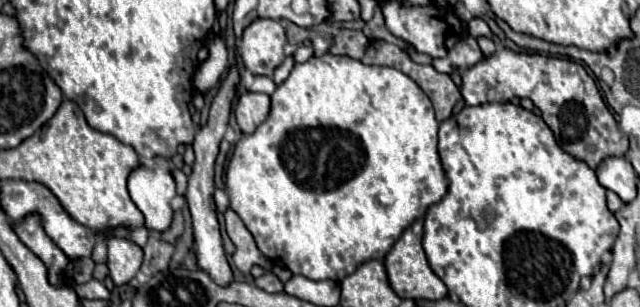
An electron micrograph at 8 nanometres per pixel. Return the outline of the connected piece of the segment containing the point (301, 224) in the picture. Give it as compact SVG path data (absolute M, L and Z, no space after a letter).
M324 54L320 58L310 58L304 64L296 64L290 76L274 90L272 94L272 110L264 124L256 128L254 134L244 134L236 144L234 156L228 164L226 174L226 192L230 198L230 208L242 218L244 226L256 240L258 250L284 268L290 268L292 274L300 274L308 280L334 280L340 282L344 276L352 274L358 264L366 260L384 260L388 250L400 238L400 234L418 218L426 214L426 210L440 202L448 190L448 180L442 172L438 160L438 120L434 118L434 108L430 98L412 82L406 74L388 66L366 66L360 60L348 56L330 56Z

